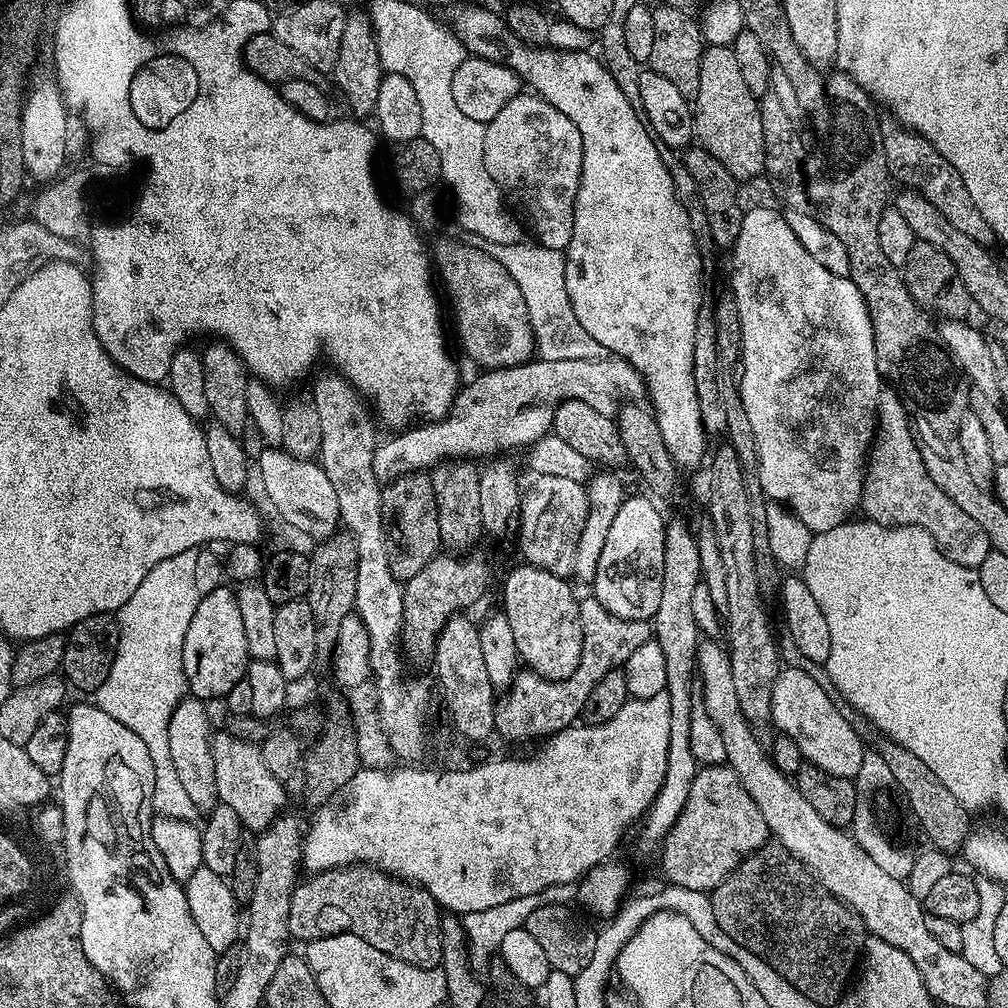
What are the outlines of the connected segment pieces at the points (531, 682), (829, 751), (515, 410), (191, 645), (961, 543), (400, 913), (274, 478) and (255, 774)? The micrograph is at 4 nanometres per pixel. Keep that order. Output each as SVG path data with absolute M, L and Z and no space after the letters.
M588 594L588 597L580 600L580 621L582 622L582 658L578 662L578 670L574 670L574 674L570 674L570 678L565 680L547 680L539 676L537 672L517 671L512 683L503 693L505 696L501 695L496 705L494 732L497 737L500 735L505 736L508 740L532 740L535 736L540 736L539 738L555 736L563 728L573 727L577 723L590 690L594 690L594 686L598 686L598 682L602 682L604 675L623 669L630 654L634 654L634 650L638 650L638 646L642 646L642 642L653 639L654 636L654 628L649 621L618 618L614 614L610 614L610 610L606 610L606 606L602 606L602 602L598 602L595 595L592 594Z
M787 666L781 667L777 674L777 681L774 682L772 722L777 733L794 738L794 742L798 742L798 750L802 750L807 763L826 770L826 774L835 776L853 778L858 774L866 751L866 745L860 741L861 733L856 732L852 721L840 713L840 705L835 704L827 696L826 690L822 690L822 686L818 686L818 682L814 682L814 678L808 677L804 671Z
M533 358L527 364L519 364L513 368L493 368L479 373L472 381L465 383L453 400L451 409L442 420L421 423L397 431L393 440L381 439L374 450L374 474L381 482L397 480L399 476L407 476L410 472L424 472L436 467L445 460L457 458L483 458L495 455L500 448L527 449L543 436L552 432L554 414L558 406L567 400L586 402L586 406L594 406L598 414L615 417L620 405L625 402L636 402L645 395L644 380L624 360L619 358L601 358L599 360L583 360L574 358L566 362L550 362Z
M221 586L203 593L198 602L198 610L194 610L194 618L190 618L190 626L186 630L186 642L182 642L182 666L184 667L184 682L187 691L197 700L205 702L213 702L212 700L223 701L224 696L230 694L230 689L233 686L238 686L238 682L247 677L249 659L248 647L246 646L246 629L242 627L242 613L238 610L238 598L235 591L231 587L228 589L228 586Z
M881 387L878 406L876 407L876 430L874 439L870 445L870 451L866 457L864 470L864 489L860 499L860 508L867 519L873 520L875 524L887 524L889 528L901 528L902 526L918 526L926 530L934 538L936 547L946 554L954 562L958 562L967 568L977 569L985 561L990 545L982 526L970 518L970 514L962 514L958 506L938 486L934 486L934 478L926 474L926 466L922 462L920 445L917 444L912 425L908 422L908 415L891 387Z
M371 866L331 868L304 879L297 883L290 898L293 938L299 938L304 928L335 929L336 920L341 920L347 931L370 942L374 950L397 956L408 964L435 968L443 961L440 949L442 909L430 893L415 883L395 879Z
M268 446L263 449L265 452L260 456L260 484L268 495L270 503L276 507L276 512L292 528L313 536L313 541L319 542L334 535L341 527L340 511L338 510L338 497L334 494L334 486L330 478L326 478L323 468L315 459L303 460L294 458L290 453L285 452L279 446Z
M217 731L212 738L214 754L214 782L218 786L220 803L230 806L238 814L245 829L253 828L259 834L272 825L272 821L285 811L288 796L284 793L285 781L270 774L270 766L260 753L260 745L238 738L230 731Z

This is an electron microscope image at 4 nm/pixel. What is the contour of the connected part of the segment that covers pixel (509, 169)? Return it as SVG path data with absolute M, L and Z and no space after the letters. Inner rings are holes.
M521 94L484 125L484 161L500 191L524 211L523 219L526 224L528 219L536 235L535 243L559 252L568 248L570 236L574 234L574 202L582 178L582 134L578 134L578 126L538 94Z

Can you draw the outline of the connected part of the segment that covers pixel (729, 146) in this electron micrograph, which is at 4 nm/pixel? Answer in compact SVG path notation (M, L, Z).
M729 45L705 47L702 70L698 78L698 94L694 101L694 136L699 147L710 150L737 182L765 175L764 135L760 100L750 94L750 86L742 78L742 69Z

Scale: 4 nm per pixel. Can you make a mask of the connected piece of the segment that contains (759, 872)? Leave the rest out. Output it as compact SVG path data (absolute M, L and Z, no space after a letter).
M769 842L750 853L717 888L712 889L710 897L718 926L739 945L762 958L791 986L821 1006L835 1005L839 1001L846 990L844 982L851 972L853 975L863 947L864 923L851 906L830 894L816 875L805 868L802 861L795 860L781 844Z

